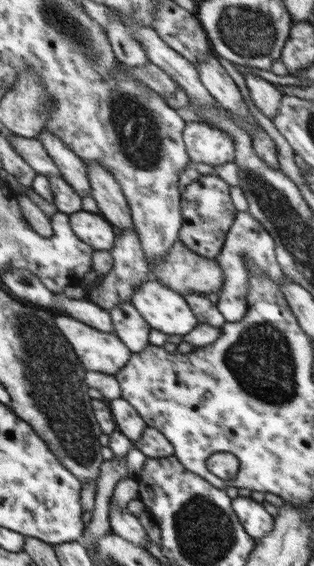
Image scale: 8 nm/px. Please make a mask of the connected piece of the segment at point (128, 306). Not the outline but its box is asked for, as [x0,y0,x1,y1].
[111,302,151,353]

